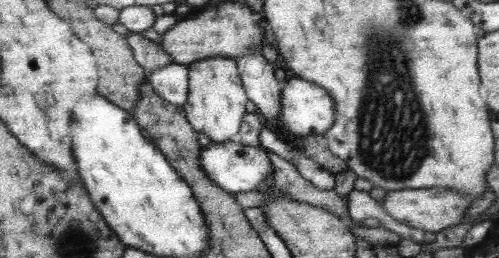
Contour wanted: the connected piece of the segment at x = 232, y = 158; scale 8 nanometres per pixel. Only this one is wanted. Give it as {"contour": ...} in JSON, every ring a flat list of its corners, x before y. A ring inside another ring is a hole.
{"contour":[[235,140,223,143,210,142,201,149,201,168,222,190,236,193,249,193,256,190,272,173,272,164,264,148,242,145]]}

